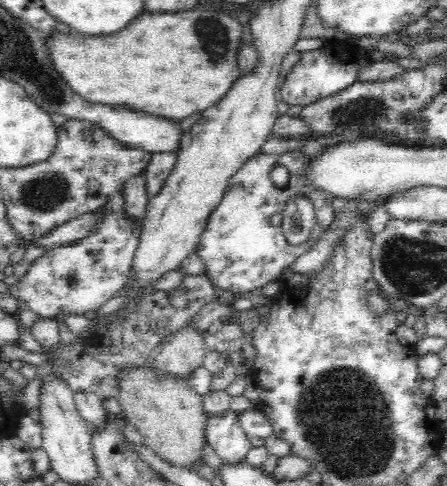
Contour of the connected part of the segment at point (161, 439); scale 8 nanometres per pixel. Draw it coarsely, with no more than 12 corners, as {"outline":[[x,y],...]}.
{"outline":[[125,370],[116,397],[145,445],[203,465],[202,395],[187,380]]}

